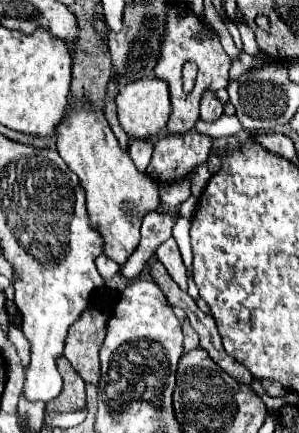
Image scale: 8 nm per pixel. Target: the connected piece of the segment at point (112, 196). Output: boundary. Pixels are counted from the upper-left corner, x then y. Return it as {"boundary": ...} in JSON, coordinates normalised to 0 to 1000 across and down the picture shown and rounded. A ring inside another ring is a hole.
{"boundary":[[[291,229],[224,256],[197,279],[191,353],[264,409],[291,446],[298,501],[351,552],[344,584],[411,612],[465,566],[465,524],[478,497],[538,473],[525,427],[485,400],[458,395],[431,353],[398,339],[398,326],[378,312],[344,256],[304,247]]]}

